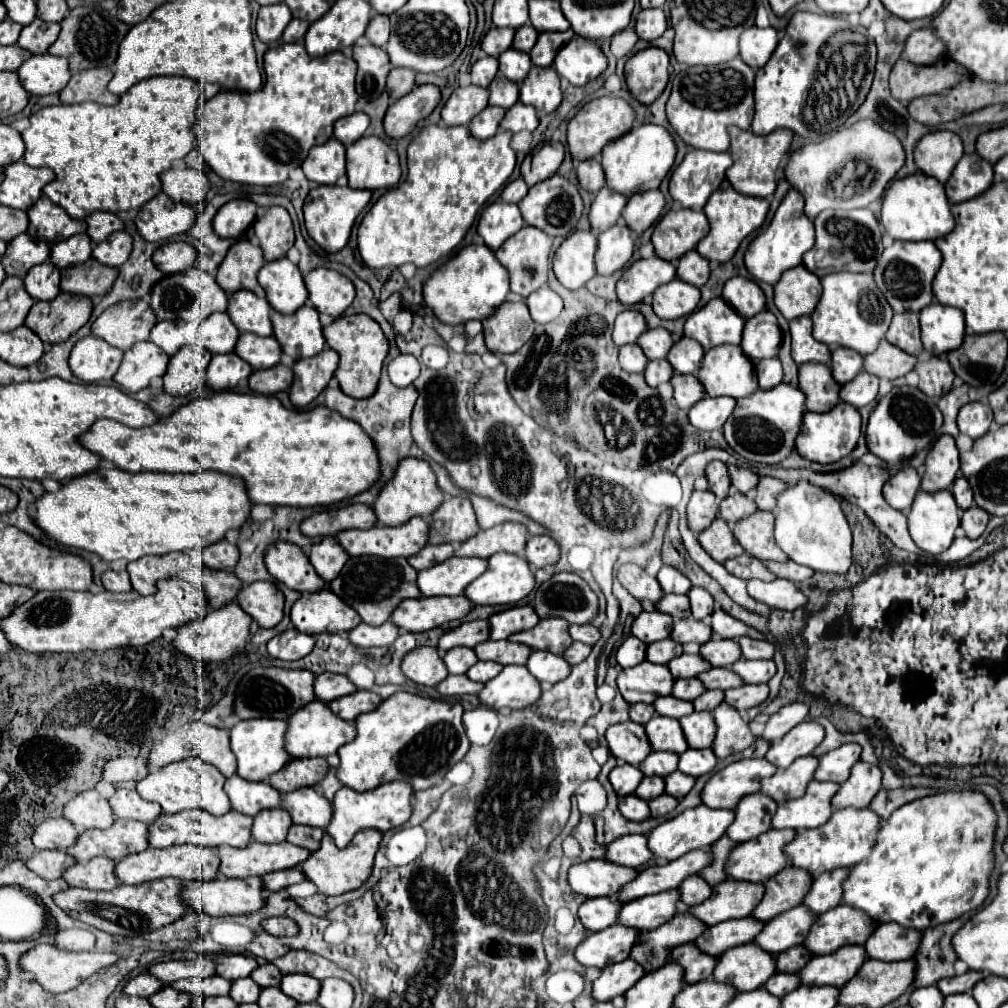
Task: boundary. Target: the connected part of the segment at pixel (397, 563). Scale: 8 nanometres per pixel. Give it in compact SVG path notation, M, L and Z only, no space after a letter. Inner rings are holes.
M360 556L350 558L342 568L340 576L328 584L328 588L340 596L348 606L352 606L362 622L370 626L380 626L392 618L396 606L406 598L420 598L420 590L416 586L416 570L408 564L406 558L376 558L376 556Z

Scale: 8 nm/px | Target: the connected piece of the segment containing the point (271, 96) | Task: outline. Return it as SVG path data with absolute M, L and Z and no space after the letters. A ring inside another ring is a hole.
M280 44L264 54L266 82L258 92L230 92L222 90L214 98L206 100L192 126L198 150L208 166L222 178L240 184L274 186L288 178L288 172L298 168L312 146L324 144L332 136L332 126L338 118L344 118L356 110L358 94L354 88L356 62L342 52L332 52L320 58L308 56L302 44Z

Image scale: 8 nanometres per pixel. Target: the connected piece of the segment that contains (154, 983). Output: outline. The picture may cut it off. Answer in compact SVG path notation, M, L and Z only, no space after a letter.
M140 974L136 978L132 978L126 988L124 988L124 994L128 996L144 996L144 998L150 998L152 994L156 994L158 990L162 990L166 984L162 984L156 976L150 976L150 974Z

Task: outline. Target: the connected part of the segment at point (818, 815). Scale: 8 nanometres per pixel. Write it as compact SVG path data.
M812 780L812 784L806 788L806 794L794 800L788 800L778 806L778 812L772 818L774 828L816 828L830 820L832 816L832 796L840 784L836 782L818 782Z

